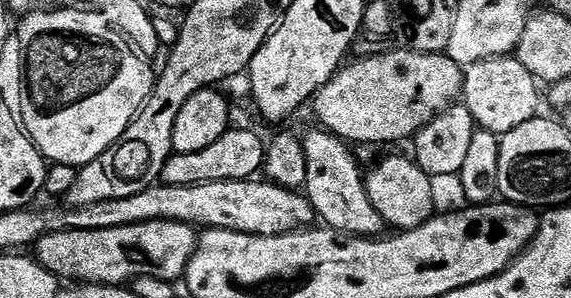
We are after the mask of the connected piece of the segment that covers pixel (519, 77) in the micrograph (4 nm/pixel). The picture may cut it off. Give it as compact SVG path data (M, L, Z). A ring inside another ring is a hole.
M514 55L502 56L485 62L477 62L466 69L461 100L482 131L492 132L493 135L502 138L540 115L541 92L539 96L539 88L541 89L540 81L536 80L533 74L529 74L529 70L525 70L525 66L518 58Z

